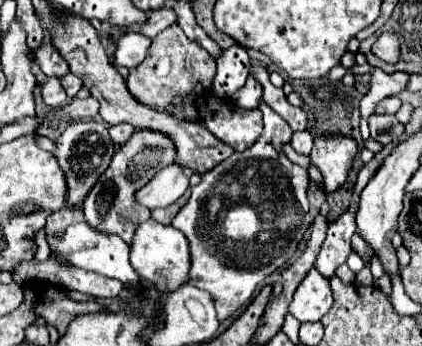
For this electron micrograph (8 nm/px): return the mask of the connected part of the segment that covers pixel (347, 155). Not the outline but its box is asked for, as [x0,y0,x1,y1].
[310,135,358,195]

